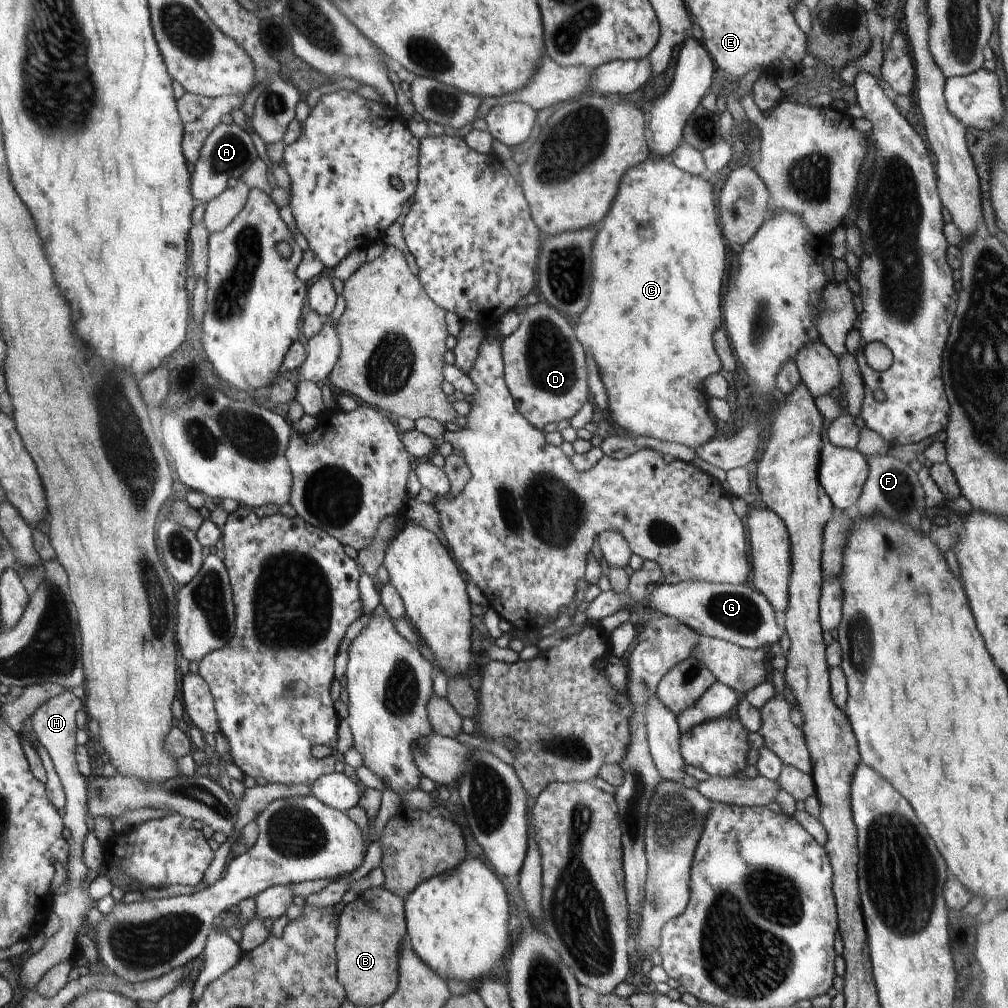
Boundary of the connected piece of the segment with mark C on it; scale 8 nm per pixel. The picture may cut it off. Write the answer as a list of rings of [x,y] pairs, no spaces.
[[[653,156],[644,160],[642,164],[630,168],[624,178],[620,180],[618,194],[612,202],[610,212],[606,214],[600,230],[596,234],[593,243],[592,256],[592,278],[594,278],[594,304],[586,308],[586,316],[580,316],[578,320],[578,340],[586,344],[586,352],[592,352],[592,356],[598,362],[600,368],[600,380],[602,380],[608,395],[608,408],[605,412],[606,417],[613,424],[617,424],[629,434],[634,436],[646,436],[656,440],[666,440],[678,444],[686,444],[690,448],[698,448],[706,444],[716,428],[712,422],[712,416],[708,412],[708,402],[704,394],[704,378],[710,374],[718,374],[722,364],[712,346],[712,332],[718,330],[722,324],[722,282],[726,274],[726,248],[722,234],[716,224],[716,212],[714,212],[714,190],[712,186],[701,176],[694,176],[672,164],[667,156]]]

